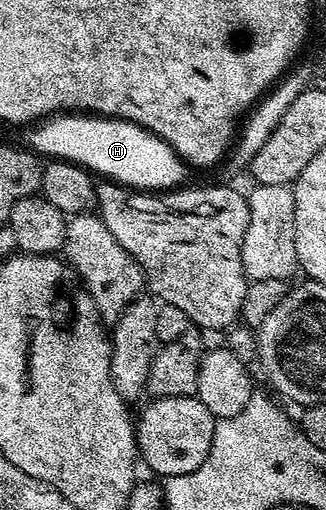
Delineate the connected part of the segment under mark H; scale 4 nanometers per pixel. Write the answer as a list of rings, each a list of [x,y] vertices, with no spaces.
[[[69,113],[66,115],[57,115],[45,122],[42,122],[29,137],[30,148],[40,156],[54,159],[57,161],[70,162],[76,166],[81,166],[90,172],[95,170],[103,174],[104,178],[113,180],[121,185],[131,189],[141,191],[161,191],[164,189],[173,189],[180,186],[187,170],[184,160],[180,158],[174,149],[159,139],[150,131],[137,126],[127,120],[116,120],[104,116],[96,115],[78,115]]]

